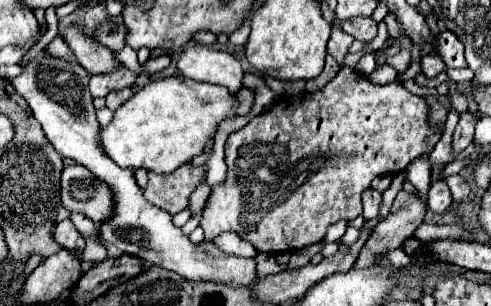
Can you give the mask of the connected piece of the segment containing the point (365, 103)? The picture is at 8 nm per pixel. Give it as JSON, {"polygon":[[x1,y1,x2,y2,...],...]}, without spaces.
{"polygon":[[333,28,327,48,339,64,337,76,323,90,313,94,305,92,301,96,281,98,269,110,255,116,247,126,229,134,225,144,227,178,211,188,211,196,199,224,205,232,205,240,213,240,217,234,231,230,237,232,241,240,251,242,257,252,267,254,317,244,325,238,325,232,333,222,353,220,361,214,361,194,369,188,373,178,403,172,413,158,437,144,443,128,437,132,427,124,429,106,425,100,407,92,401,82,379,86,367,76,349,68,345,64,345,56,351,44,353,36]]}

